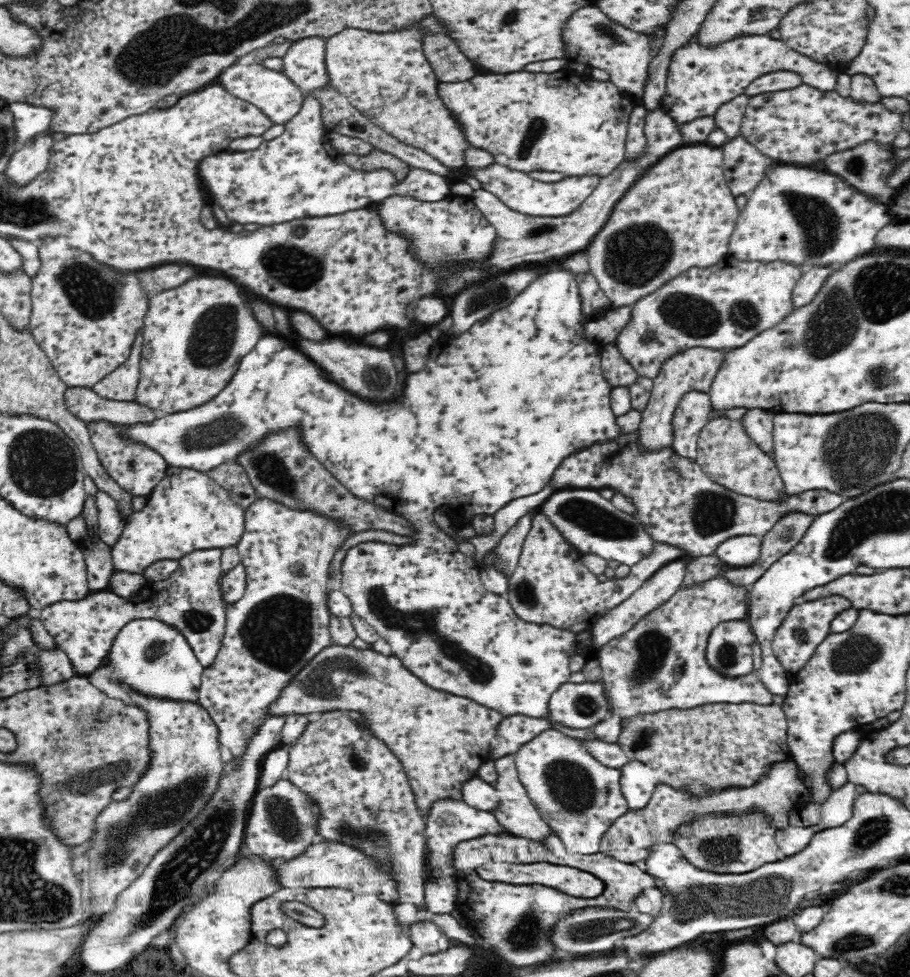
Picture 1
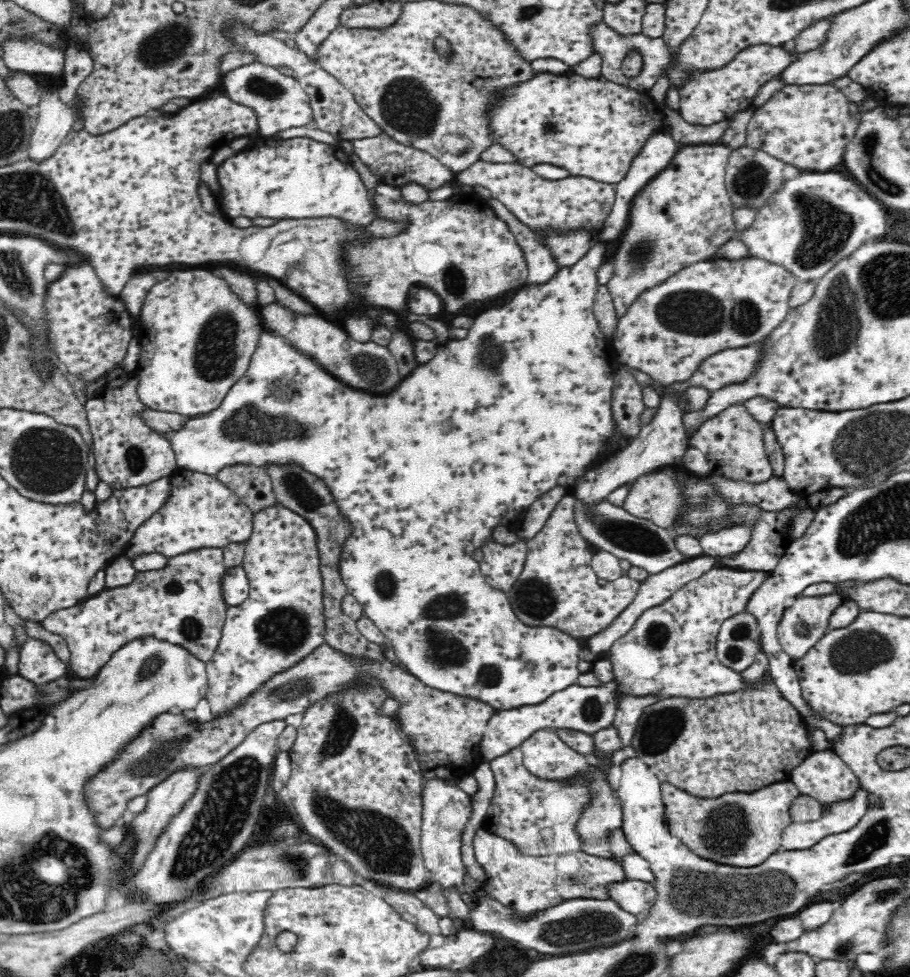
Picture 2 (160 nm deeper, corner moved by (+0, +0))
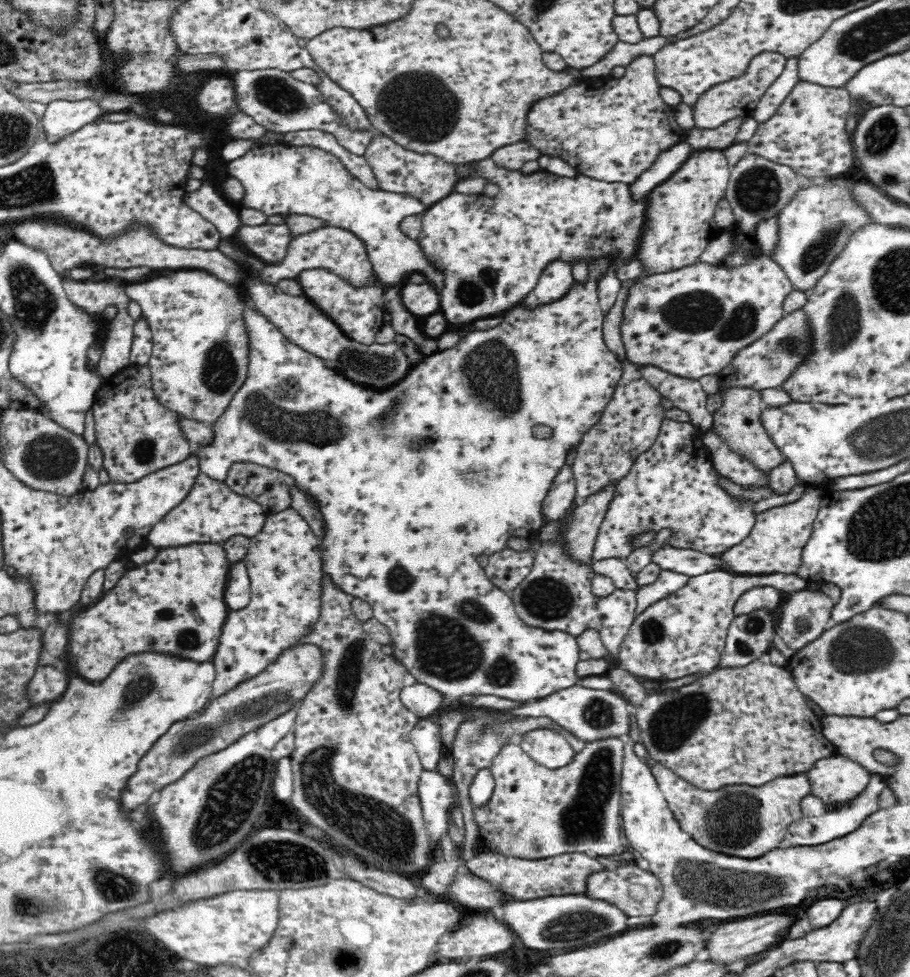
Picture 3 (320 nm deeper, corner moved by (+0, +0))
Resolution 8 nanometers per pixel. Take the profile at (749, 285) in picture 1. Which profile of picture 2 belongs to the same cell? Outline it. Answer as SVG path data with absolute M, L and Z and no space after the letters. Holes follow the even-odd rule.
M716 256L709 261L695 262L690 266L684 267L680 272L672 274L670 278L666 278L666 282L662 282L661 285L654 286L653 289L645 290L645 292L640 294L633 304L630 305L630 308L622 315L622 318L619 319L616 328L615 340L612 342L614 348L613 361L618 365L624 364L628 367L640 370L640 372L643 372L647 377L650 377L657 387L665 387L670 383L690 378L690 375L696 370L698 363L703 358L719 350L742 348L756 344L756 342L760 343L767 334L770 334L771 330L780 326L786 319L786 314L790 312L790 294L797 280L798 279L790 273L789 270L786 270L785 266L763 261L762 259L752 256L737 259L726 259Z

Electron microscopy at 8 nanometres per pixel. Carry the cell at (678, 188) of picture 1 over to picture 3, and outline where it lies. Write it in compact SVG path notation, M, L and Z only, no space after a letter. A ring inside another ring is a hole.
M721 149L692 150L689 157L666 182L662 182L645 195L646 216L641 224L639 241L633 254L633 258L639 262L642 270L636 278L621 282L616 300L604 320L605 343L620 360L626 360L623 352L624 343L621 339L621 325L630 289L633 289L642 278L652 277L653 274L664 274L697 263L708 243L727 231L714 222L714 215L719 202L725 198L731 168Z

